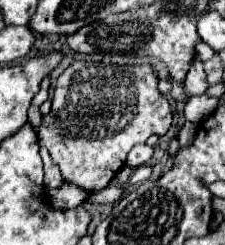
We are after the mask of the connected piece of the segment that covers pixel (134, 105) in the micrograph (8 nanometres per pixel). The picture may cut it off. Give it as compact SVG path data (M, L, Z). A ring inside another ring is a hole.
M78 60L58 76L50 114L42 118L38 128L38 144L48 148L64 182L70 182L86 192L100 192L122 170L132 146L144 144L150 134L166 134L172 124L172 110L156 86L158 78L150 66L106 66L100 62Z

